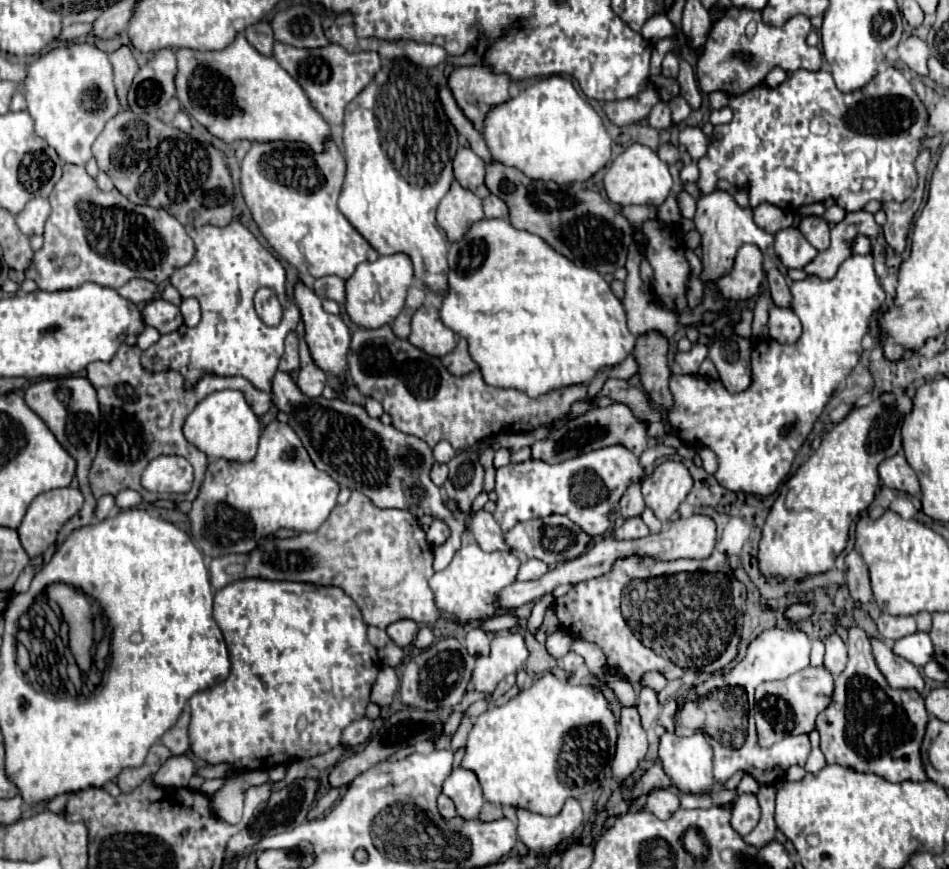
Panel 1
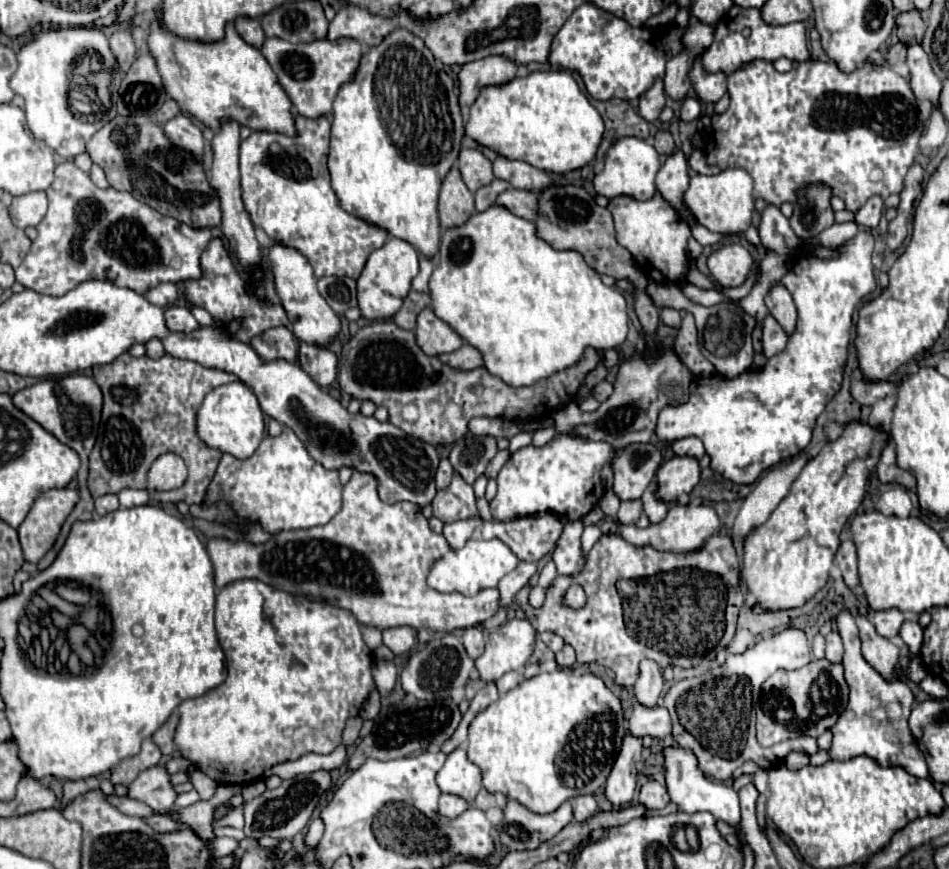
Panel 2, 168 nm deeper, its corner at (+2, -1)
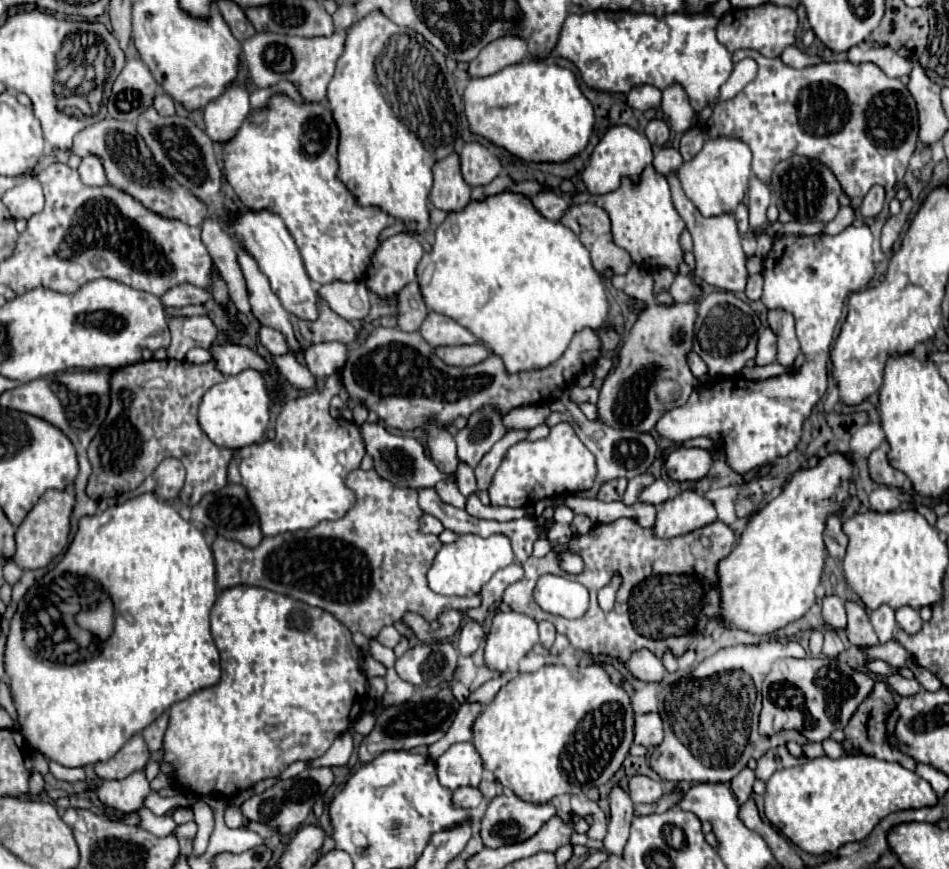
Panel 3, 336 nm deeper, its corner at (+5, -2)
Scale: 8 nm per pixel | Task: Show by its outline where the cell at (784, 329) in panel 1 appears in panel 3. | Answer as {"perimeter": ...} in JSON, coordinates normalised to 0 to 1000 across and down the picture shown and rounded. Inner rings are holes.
{"perimeter":[[[806,377],[800,387],[800,396],[798,396],[798,410],[796,410],[796,419],[798,421],[808,421],[812,417],[817,417],[819,410],[819,389],[812,382],[812,377]]]}

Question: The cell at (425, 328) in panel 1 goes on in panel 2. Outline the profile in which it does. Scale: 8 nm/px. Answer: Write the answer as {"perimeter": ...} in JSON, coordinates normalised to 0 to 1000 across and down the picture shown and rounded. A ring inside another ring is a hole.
{"perimeter":[[[449,353],[438,369],[438,395],[449,409],[476,406],[487,399],[487,388],[483,388],[472,372],[464,369],[453,353]]]}

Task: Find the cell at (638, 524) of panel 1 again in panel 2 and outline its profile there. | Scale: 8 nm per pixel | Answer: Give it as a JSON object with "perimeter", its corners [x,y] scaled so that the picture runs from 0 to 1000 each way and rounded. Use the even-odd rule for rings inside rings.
{"perimeter":[[[668,577],[668,579],[655,579],[649,593],[653,604],[670,604],[670,606],[683,606],[685,600],[681,597],[679,588],[677,588],[677,579]]]}

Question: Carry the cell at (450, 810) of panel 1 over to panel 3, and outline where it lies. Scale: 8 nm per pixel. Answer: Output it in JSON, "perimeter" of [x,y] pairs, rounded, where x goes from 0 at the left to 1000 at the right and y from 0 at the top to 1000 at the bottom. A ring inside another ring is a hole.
{"perimeter":[[[490,904],[490,907],[482,907],[477,911],[477,925],[479,928],[496,932],[496,930],[503,930],[507,923],[509,923],[509,914],[505,911],[505,907]]]}

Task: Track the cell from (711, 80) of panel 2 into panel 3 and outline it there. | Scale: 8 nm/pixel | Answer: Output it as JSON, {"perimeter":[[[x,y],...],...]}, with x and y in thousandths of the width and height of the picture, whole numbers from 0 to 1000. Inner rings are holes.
{"perimeter":[[[625,12],[595,23],[585,58],[610,78],[616,97],[625,104],[661,108],[673,97],[686,97],[694,104],[718,97],[730,127],[737,131],[756,115],[758,101],[772,81],[772,71],[768,58],[753,41],[753,18],[728,16],[728,39],[722,35],[722,28],[724,18],[720,14],[692,21],[690,16]]]}

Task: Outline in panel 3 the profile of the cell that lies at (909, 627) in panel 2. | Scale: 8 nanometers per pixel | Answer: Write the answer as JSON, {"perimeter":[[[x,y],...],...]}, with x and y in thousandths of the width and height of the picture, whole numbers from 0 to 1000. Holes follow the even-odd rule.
{"perimeter":[[[952,697],[952,700],[947,700],[943,707],[945,707],[945,718],[947,718],[949,725],[954,725],[956,730],[968,727],[973,713],[970,713],[970,709],[968,709],[968,704],[966,704],[964,700]]]}

